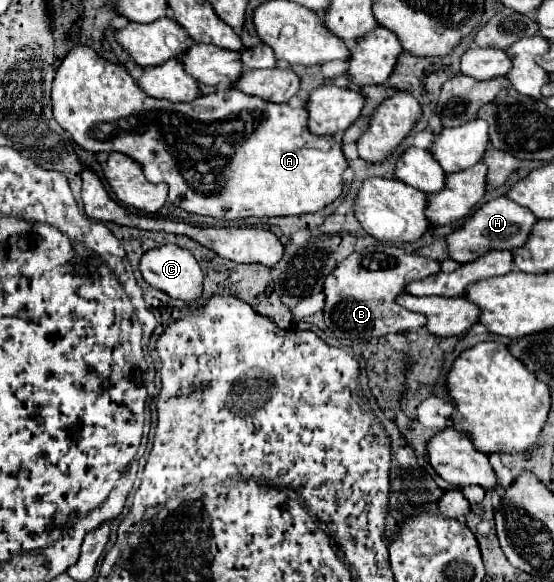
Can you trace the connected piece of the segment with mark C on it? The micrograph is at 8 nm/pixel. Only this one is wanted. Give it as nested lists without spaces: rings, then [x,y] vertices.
[[[164,244],[160,248],[146,250],[138,262],[138,268],[150,286],[164,290],[172,298],[178,298],[184,302],[194,302],[202,294],[202,278],[204,276],[202,276],[202,270],[196,262],[196,258],[190,254],[190,250],[184,250],[176,244]]]

